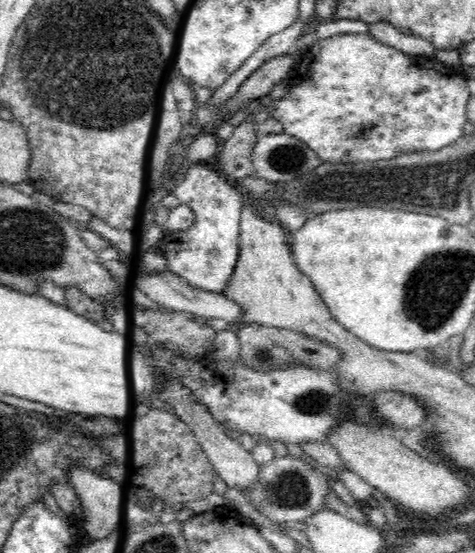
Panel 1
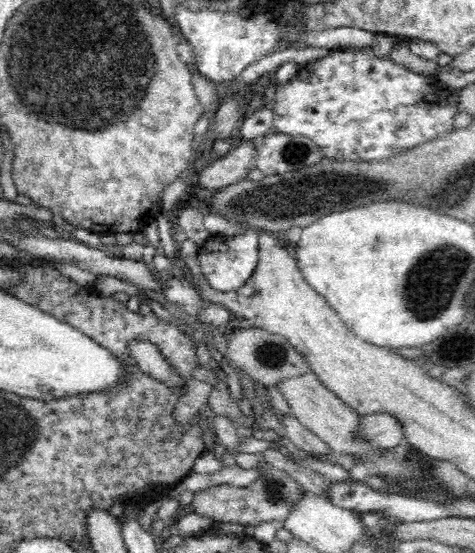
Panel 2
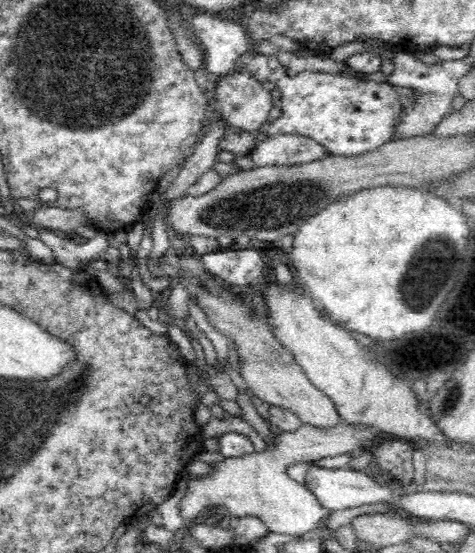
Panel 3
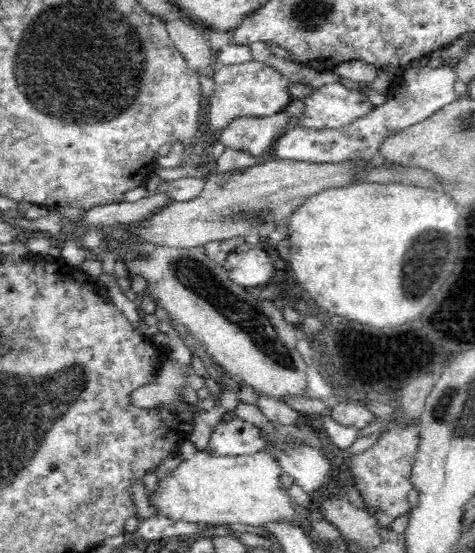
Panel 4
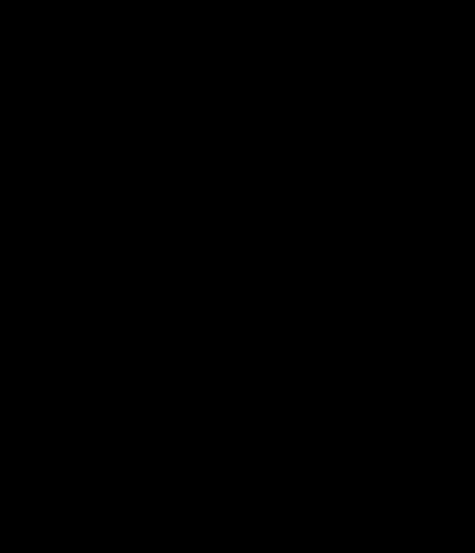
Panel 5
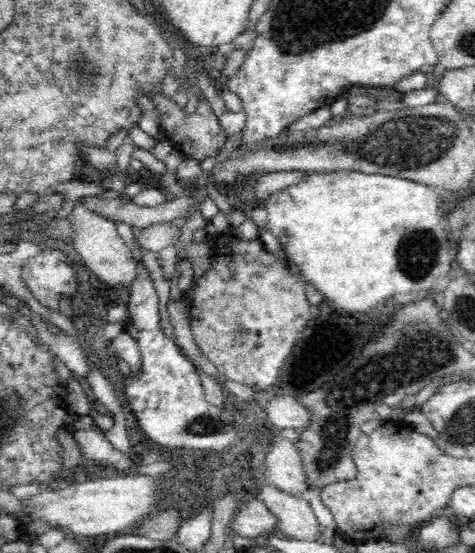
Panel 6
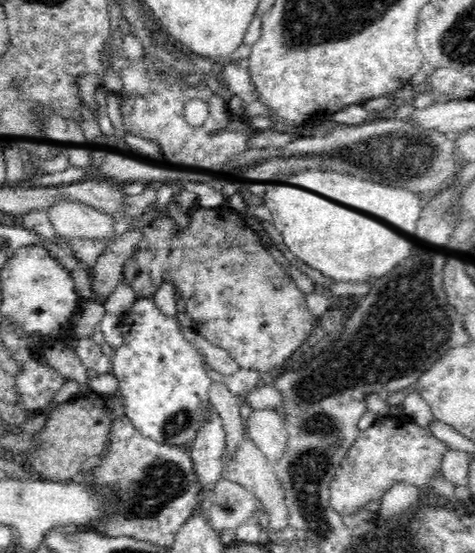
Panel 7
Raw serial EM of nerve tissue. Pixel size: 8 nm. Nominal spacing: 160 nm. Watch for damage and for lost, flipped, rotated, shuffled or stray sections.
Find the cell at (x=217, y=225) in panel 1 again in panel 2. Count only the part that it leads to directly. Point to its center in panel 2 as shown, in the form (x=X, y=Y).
(x=227, y=261)

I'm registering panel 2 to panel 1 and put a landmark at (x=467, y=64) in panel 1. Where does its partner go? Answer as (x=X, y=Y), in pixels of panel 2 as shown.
(x=471, y=65)

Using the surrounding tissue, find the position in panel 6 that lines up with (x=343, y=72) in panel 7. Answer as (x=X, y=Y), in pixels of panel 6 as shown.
(x=346, y=63)

